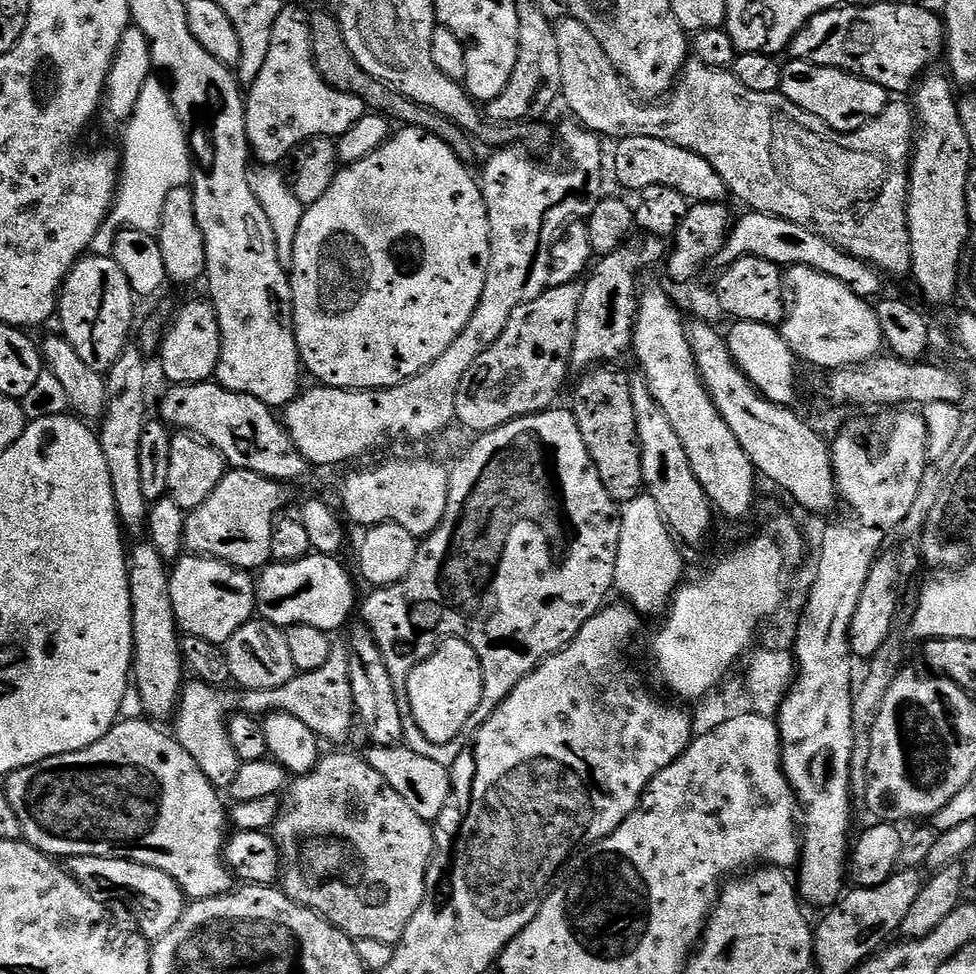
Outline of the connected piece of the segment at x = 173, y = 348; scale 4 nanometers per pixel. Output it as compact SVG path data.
M211 299L192 300L176 312L172 325L167 325L158 349L160 368L169 385L202 384L211 381L216 375L222 350L222 334L218 326L218 314Z

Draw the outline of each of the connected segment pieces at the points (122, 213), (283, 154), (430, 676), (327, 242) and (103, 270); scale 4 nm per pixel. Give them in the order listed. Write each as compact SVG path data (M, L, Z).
M159 78L148 80L146 86L142 86L134 114L123 129L122 175L110 213L111 223L143 232L155 233L159 229L166 194L189 183L188 140L184 137L184 128L174 110L165 81L163 84Z
M295 6L284 8L282 14L278 14L278 22L274 22L274 34L270 38L270 54L266 54L262 71L258 73L258 78L254 78L246 92L244 109L248 141L253 157L257 161L261 160L261 165L264 166L279 165L279 160L284 160L287 156L289 159L305 140L312 140L316 136L339 138L346 134L346 130L350 130L350 126L354 126L354 122L358 122L358 118L366 114L362 98L334 90L318 74L316 64L312 60L308 17L307 11L303 12Z
M462 639L439 641L427 659L409 673L405 690L409 713L430 742L450 743L461 737L468 718L478 708L483 695L480 656Z
M407 126L401 127L396 131L393 131L389 135L388 141L381 148L374 150L374 154L362 158L362 162L354 162L353 164L341 167L330 186L330 190L326 190L326 194L322 194L322 198L318 198L318 202L305 207L304 217L298 226L298 238L294 238L294 258L290 265L290 279L292 281L292 328L296 332L296 341L298 342L298 350L300 351L300 363L306 369L307 375L309 372L316 379L313 381L330 388L354 388L357 390L361 388L393 388L410 378L414 378L419 372L431 366L435 360L442 358L442 354L446 354L450 342L454 342L454 338L458 338L458 334L462 334L466 322L470 322L470 314L474 314L474 310L478 306L478 298L482 298L482 286L486 286L486 274L490 266L490 222L488 221L488 211L484 205L484 194L480 190L477 177L475 175L471 176L464 169L467 168L465 161L459 160L456 157L456 152L450 150L450 146L446 146L446 142L439 140L434 134L430 134L421 128L410 128Z
M85 255L70 270L60 289L58 301L59 331L64 339L78 350L78 358L90 366L90 370L107 374L118 362L124 349L129 347L128 335L132 332L132 319L136 316L137 297L132 291L122 266L114 262L111 255Z

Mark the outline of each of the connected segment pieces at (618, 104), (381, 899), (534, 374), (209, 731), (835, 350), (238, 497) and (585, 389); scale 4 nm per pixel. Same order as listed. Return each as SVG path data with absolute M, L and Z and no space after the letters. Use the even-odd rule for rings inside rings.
M565 18L555 25L555 29L558 40L558 59L562 65L560 94L563 103L568 103L569 110L577 116L573 117L588 131L596 133L601 138L609 136L612 142L619 142L626 138L662 138L662 142L671 142L671 144L688 148L694 154L706 158L706 162L710 162L710 166L714 166L714 170L728 187L729 193L733 197L737 196L742 203L748 204L744 206L747 206L751 211L765 212L771 216L794 222L794 226L802 226L806 230L834 242L834 246L838 246L843 252L849 252L858 260L865 260L881 273L887 274L889 272L892 276L905 277L911 273L912 251L910 250L910 234L908 233L908 170L914 147L914 108L911 103L889 102L886 110L882 110L882 114L878 114L878 118L866 122L866 126L853 132L836 132L829 124L822 122L822 118L814 118L814 114L794 106L794 102L790 102L780 91L758 94L754 90L746 90L746 86L742 86L742 82L738 82L735 71L711 68L698 62L695 58L689 59L685 63L684 70L674 85L670 99L664 98L659 102L641 102L630 91L624 79L616 73L610 58L606 58L602 46L598 46L598 40L590 34L590 30L586 30L586 26L582 26L582 22Z
M352 750L345 751L332 752L329 756L328 753L321 755L320 761L309 772L295 777L287 789L288 804L286 800L280 816L277 817L275 824L270 829L270 835L276 841L276 849L280 852L280 859L283 861L282 881L284 880L284 884L282 884L282 891L296 904L300 904L303 908L313 908L318 915L325 916L335 928L342 929L355 941L373 940L395 946L399 944L410 918L414 918L414 914L422 906L425 893L430 888L428 859L431 858L432 851L436 848L436 840L432 837L433 825L429 821L418 818L418 814L414 814L414 810L410 810L409 804L398 795L398 790L394 790L390 786L390 782L386 782L386 778L382 778L382 774L378 774L378 770L371 768L363 755Z
M579 283L545 288L544 293L522 306L518 306L510 314L510 322L506 322L506 330L494 342L494 346L486 348L478 358L474 358L474 366L466 370L462 382L458 386L456 399L456 420L464 423L473 434L494 431L520 416L530 416L551 409L557 403L556 391L564 384L570 373L572 362L572 343L578 318L578 306L582 302L582 287Z
M333 647L330 658L326 658L326 666L318 666L318 670L297 672L286 686L278 686L270 690L224 692L223 687L215 684L204 684L192 678L180 689L178 707L174 712L176 740L194 762L206 774L206 778L217 790L231 789L234 774L238 774L241 760L234 754L234 746L230 746L228 737L228 717L237 709L244 714L267 714L285 712L298 722L306 722L310 730L321 741L347 741L348 731L354 723L352 706L352 691L350 690L350 670L348 669L348 654L343 647ZM240 707L240 708L236 708Z
M804 264L791 265L783 273L786 311L782 325L784 341L801 361L816 368L837 370L854 367L881 355L885 347L875 307L854 294L838 278L830 278Z
M250 470L225 471L222 482L184 521L184 546L189 553L213 556L225 560L235 568L259 570L272 560L272 531L281 515L284 492L275 480L267 480L262 474Z
M596 366L585 371L572 392L570 411L577 420L582 441L598 470L602 486L615 502L627 502L641 495L644 488L640 443L632 413L629 377L615 372L612 366Z

